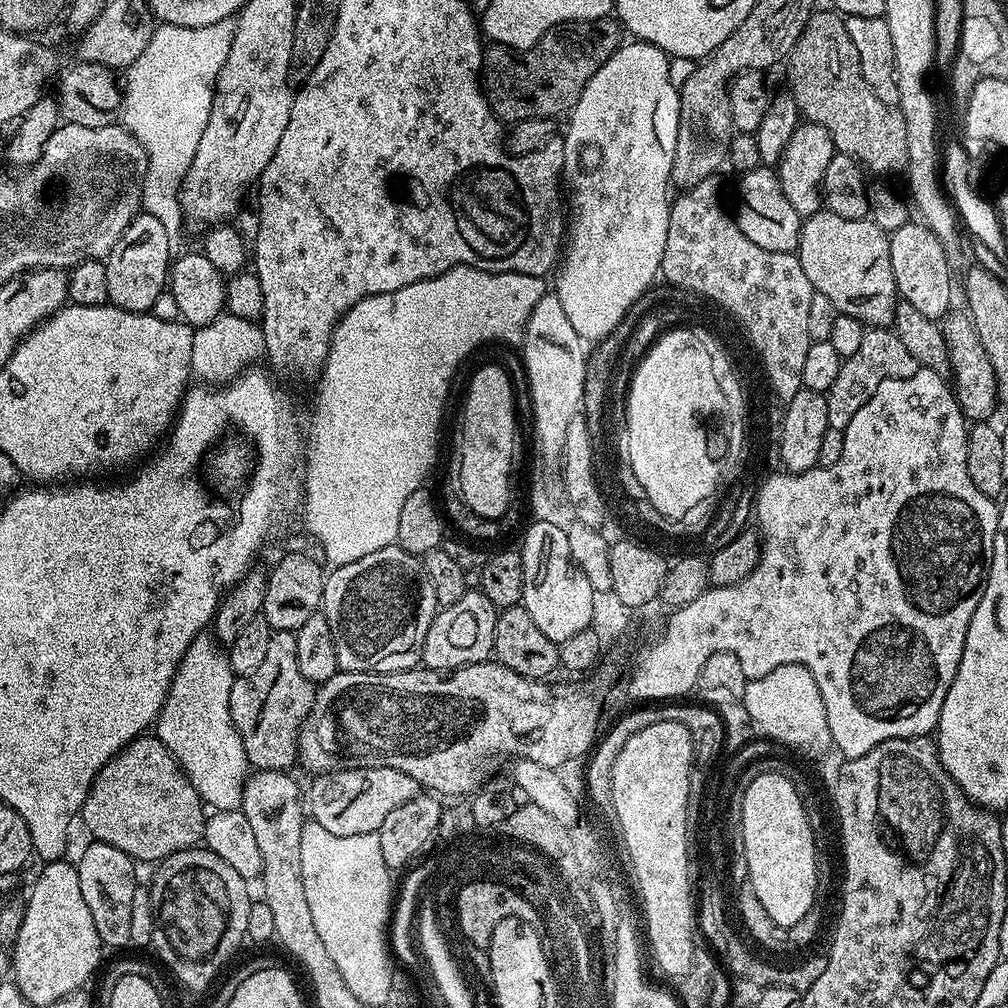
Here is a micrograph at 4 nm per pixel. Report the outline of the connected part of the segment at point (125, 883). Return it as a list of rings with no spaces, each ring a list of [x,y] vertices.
[[[92,840],[84,848],[80,860],[75,861],[78,870],[78,882],[82,885],[82,899],[90,909],[90,915],[94,918],[94,930],[98,930],[98,938],[105,949],[124,948],[132,944],[130,938],[130,906],[134,902],[134,890],[138,887],[136,880],[136,868],[131,856],[127,856],[118,846],[110,846],[101,840]]]

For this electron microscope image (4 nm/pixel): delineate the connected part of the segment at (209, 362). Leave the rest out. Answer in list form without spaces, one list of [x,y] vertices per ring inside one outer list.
[[[222,314],[214,322],[195,329],[190,350],[190,372],[205,385],[224,386],[245,370],[251,369],[255,365],[252,363],[264,355],[264,333],[260,331],[256,320]]]

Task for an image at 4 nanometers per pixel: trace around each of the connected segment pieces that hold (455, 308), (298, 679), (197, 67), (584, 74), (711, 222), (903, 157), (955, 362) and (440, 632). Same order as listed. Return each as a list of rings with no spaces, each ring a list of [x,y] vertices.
[[[465,264],[458,265],[457,268],[446,270],[442,274],[438,274],[429,280],[419,280],[410,286],[402,286],[402,290],[394,290],[386,294],[374,294],[373,296],[363,296],[359,302],[342,317],[335,328],[332,330],[332,341],[330,342],[330,350],[328,357],[324,363],[324,367],[318,373],[318,381],[320,380],[320,389],[316,392],[316,413],[312,416],[312,433],[306,436],[306,459],[304,461],[304,498],[302,501],[302,517],[304,516],[304,524],[308,527],[308,532],[314,539],[320,543],[320,548],[324,551],[323,559],[329,560],[329,565],[339,566],[341,564],[349,564],[350,562],[358,562],[358,558],[366,558],[366,554],[374,554],[374,550],[382,550],[386,546],[396,543],[396,535],[398,534],[398,517],[402,514],[402,506],[406,502],[406,498],[410,498],[410,494],[414,494],[414,490],[418,490],[425,483],[424,479],[432,472],[432,467],[436,464],[436,451],[440,448],[440,419],[444,416],[444,403],[448,400],[448,387],[452,384],[452,375],[456,372],[456,367],[475,350],[479,344],[484,344],[487,340],[512,340],[521,335],[527,319],[530,318],[531,311],[538,304],[538,300],[546,293],[544,287],[545,281],[539,276],[531,276],[530,274],[522,274],[521,272],[487,272],[486,270],[478,270],[471,268]]]
[[[273,631],[262,666],[258,666],[258,670],[249,676],[237,676],[230,690],[230,718],[234,718],[234,726],[242,738],[242,746],[246,746],[246,758],[253,769],[282,772],[297,763],[296,743],[300,737],[300,727],[306,714],[310,714],[316,693],[317,689],[306,678],[302,678],[302,670],[298,670],[295,632]]]
[[[231,19],[201,28],[157,23],[152,29],[150,42],[146,42],[146,50],[138,54],[138,58],[122,76],[122,99],[118,116],[123,127],[144,147],[144,153],[148,156],[148,171],[144,173],[142,181],[142,208],[145,213],[162,222],[171,242],[178,241],[180,236],[180,181],[184,179],[186,170],[190,170],[190,162],[194,162],[194,154],[198,150],[198,141],[202,139],[202,130],[206,130],[216,79],[222,66],[226,66],[235,29],[236,25]]]
[[[615,18],[594,20],[569,20],[545,32],[542,39],[525,52],[515,52],[503,44],[493,43],[484,53],[482,69],[482,87],[488,98],[488,104],[501,122],[515,122],[526,118],[542,118],[552,120],[556,116],[563,117],[571,113],[578,102],[586,82],[595,74],[620,47],[622,43],[622,25]]]
[[[713,174],[702,178],[702,182],[685,187],[680,197],[671,201],[670,226],[666,230],[666,250],[662,256],[660,270],[663,279],[672,277],[679,284],[707,292],[732,308],[741,316],[748,326],[755,341],[764,355],[768,372],[771,372],[772,383],[780,394],[792,396],[804,387],[802,382],[802,362],[806,358],[806,350],[810,350],[812,339],[807,329],[809,325],[810,302],[813,296],[812,283],[806,278],[806,270],[802,270],[800,257],[796,252],[771,252],[762,250],[762,246],[754,246],[746,234],[736,225],[733,213],[724,209],[720,201],[719,175]]]
[[[835,10],[820,11],[813,11],[798,42],[794,42],[792,53],[786,58],[789,88],[787,91],[798,106],[801,117],[807,123],[822,126],[826,134],[830,134],[837,152],[854,158],[869,173],[903,173],[908,166],[908,155],[906,154],[906,122],[902,118],[899,107],[882,102],[882,98],[878,98],[878,94],[870,90],[862,74],[858,50],[854,50],[854,42],[850,42],[850,34],[846,34],[845,17]]]
[[[949,311],[942,321],[946,346],[950,350],[950,366],[952,374],[950,387],[956,394],[956,401],[962,410],[965,421],[984,422],[998,407],[994,366],[990,366],[990,358],[986,354],[986,346],[982,346],[982,338],[978,338],[978,330],[974,330],[974,322],[967,311]]]
[[[467,594],[454,607],[456,628],[448,628],[447,611],[437,611],[430,630],[426,630],[426,642],[420,655],[423,667],[433,672],[453,672],[467,664],[483,664],[492,656],[494,646],[494,626],[498,610],[490,598],[479,594]]]

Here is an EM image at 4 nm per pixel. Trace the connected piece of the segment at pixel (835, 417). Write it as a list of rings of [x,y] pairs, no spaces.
[[[872,328],[865,331],[862,338],[862,346],[858,346],[855,354],[843,357],[838,378],[834,378],[834,386],[826,393],[828,401],[826,402],[826,418],[828,427],[843,432],[850,418],[870,402],[874,390],[882,386],[882,382],[887,380],[897,380],[898,378],[910,378],[920,368],[920,364],[902,346],[902,342],[896,336],[895,331],[888,328]]]

